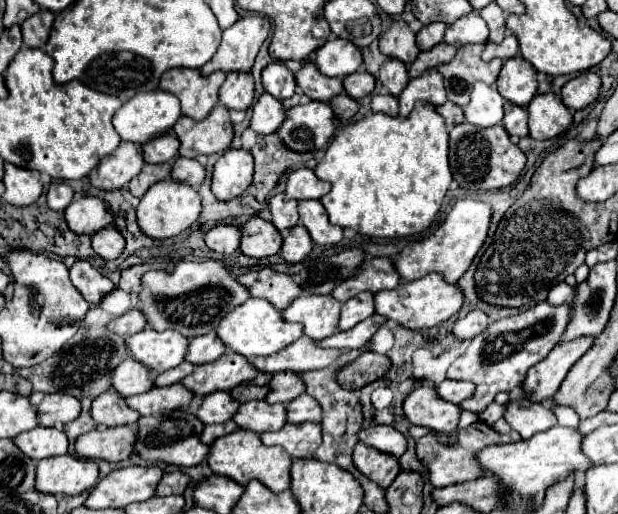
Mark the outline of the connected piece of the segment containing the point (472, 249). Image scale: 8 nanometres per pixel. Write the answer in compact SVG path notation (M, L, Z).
M474 199L458 201L454 205L454 209L448 213L446 221L430 237L426 237L424 241L418 241L414 245L408 245L394 259L398 273L406 281L414 281L414 279L420 279L432 271L440 271L444 275L444 279L456 283L468 271L468 267L472 265L480 247L484 245L484 241L488 237L490 221L492 221L492 207L488 203L474 201Z

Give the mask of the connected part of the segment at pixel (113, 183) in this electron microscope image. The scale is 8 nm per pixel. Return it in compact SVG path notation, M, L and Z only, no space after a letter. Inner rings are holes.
M122 141L122 145L116 149L116 153L104 157L100 161L100 165L96 169L92 169L92 173L88 175L90 183L96 189L104 189L104 191L124 187L144 167L140 149L142 149L140 143Z

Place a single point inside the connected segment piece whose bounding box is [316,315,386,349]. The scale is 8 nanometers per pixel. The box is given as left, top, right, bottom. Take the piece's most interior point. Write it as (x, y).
(358, 337)

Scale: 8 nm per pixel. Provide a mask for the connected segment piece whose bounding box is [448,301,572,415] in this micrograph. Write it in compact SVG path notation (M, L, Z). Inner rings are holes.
M540 301L518 315L488 325L488 329L478 337L474 337L466 353L460 355L448 369L450 379L464 379L476 383L474 397L462 401L460 407L476 415L482 415L484 409L494 401L496 393L512 391L514 387L518 387L526 379L528 369L538 361L542 361L554 349L554 345L560 343L570 319L572 319L570 303L562 303L554 307L548 301ZM510 333L518 335L518 339L508 339Z

